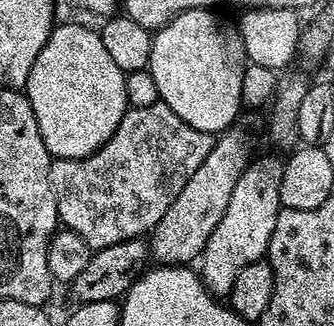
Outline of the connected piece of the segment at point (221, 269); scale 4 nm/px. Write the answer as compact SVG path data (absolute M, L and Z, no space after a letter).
M255 156L246 166L244 175L240 175L240 179L236 179L236 187L232 187L232 199L228 199L224 219L220 219L216 231L212 231L197 259L196 272L204 287L219 299L229 298L232 283L236 283L236 275L240 275L242 268L248 267L248 263L263 260L270 252L272 231L276 231L276 215L283 209L280 175L284 161L278 157Z

